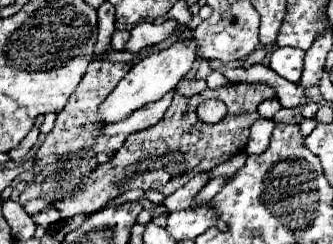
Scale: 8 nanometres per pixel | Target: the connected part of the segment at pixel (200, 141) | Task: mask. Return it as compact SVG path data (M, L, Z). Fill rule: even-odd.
M236 83L222 89L206 89L194 97L184 97L176 93L172 97L172 105L164 113L162 125L166 127L164 135L156 135L148 141L138 145L124 143L108 163L94 167L78 185L76 191L70 191L64 199L58 199L54 207L60 211L62 219L72 219L74 215L92 215L108 205L112 199L120 197L130 189L144 189L144 191L162 191L166 195L174 193L176 189L184 187L194 175L202 171L212 171L216 165L228 161L232 155L242 153L244 145L250 135L250 125L258 119L258 105L266 99L276 97L276 91L264 83ZM208 99L220 99L230 107L230 113L224 121L216 125L206 125L194 119L192 129L192 115L196 113L196 105Z

